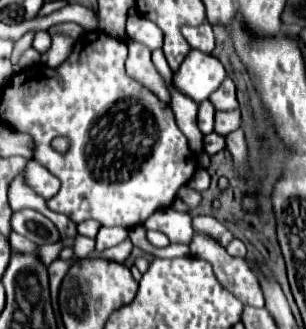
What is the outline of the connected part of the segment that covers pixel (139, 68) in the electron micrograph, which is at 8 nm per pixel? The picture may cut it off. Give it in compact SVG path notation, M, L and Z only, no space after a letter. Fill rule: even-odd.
M128 39L126 43L130 49L128 59L126 59L126 73L130 77L134 77L136 81L140 81L140 85L144 85L146 89L152 89L152 93L156 93L160 99L170 101L170 93L166 89L166 83L162 81L154 63L150 61L150 49L134 39Z

